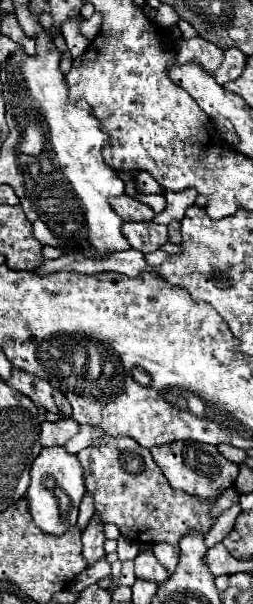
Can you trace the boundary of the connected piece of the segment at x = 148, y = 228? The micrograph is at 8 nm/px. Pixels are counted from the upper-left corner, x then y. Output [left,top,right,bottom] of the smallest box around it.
[122,221,168,253]

